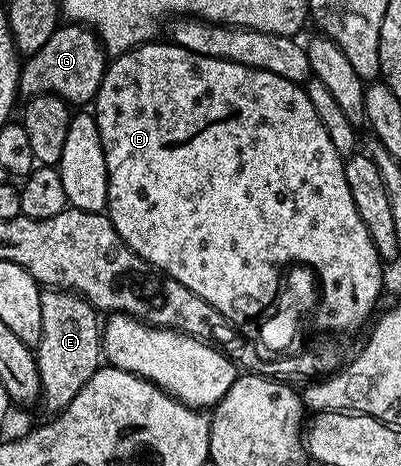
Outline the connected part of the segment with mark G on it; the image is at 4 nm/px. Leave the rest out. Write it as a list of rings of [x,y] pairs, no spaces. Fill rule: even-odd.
[[[67,22],[48,37],[48,42],[42,46],[37,53],[25,56],[18,73],[18,90],[23,96],[33,97],[35,95],[58,95],[62,100],[71,105],[90,105],[98,98],[98,90],[102,79],[106,75],[108,56],[101,39],[94,34],[89,27],[83,27],[81,23]]]

